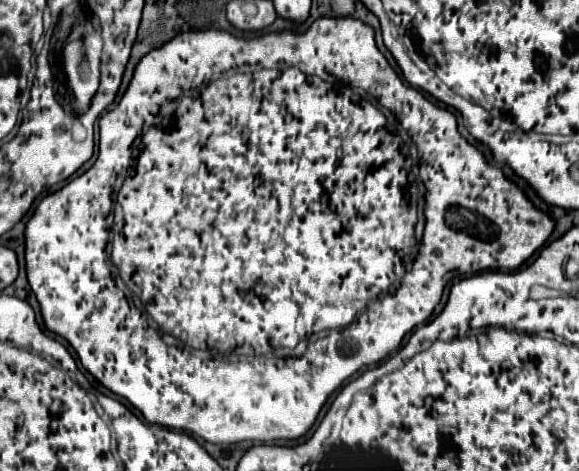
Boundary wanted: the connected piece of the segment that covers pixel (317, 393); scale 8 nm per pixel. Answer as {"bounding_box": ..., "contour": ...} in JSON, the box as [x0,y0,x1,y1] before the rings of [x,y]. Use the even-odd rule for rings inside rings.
{"bounding_box":[24,16,556,444],"contour":[[[320,16],[308,26],[304,32],[292,32],[290,28],[286,30],[276,30],[276,32],[266,32],[266,34],[256,34],[256,36],[234,36],[228,30],[200,30],[200,32],[180,32],[160,48],[150,50],[146,56],[140,58],[134,78],[124,92],[120,104],[114,109],[106,111],[100,117],[100,137],[99,152],[96,162],[92,164],[90,170],[68,182],[62,190],[56,190],[40,200],[36,206],[34,214],[26,222],[24,230],[24,258],[26,258],[26,276],[32,292],[36,294],[36,300],[40,304],[42,320],[46,330],[62,336],[78,354],[82,366],[110,392],[126,398],[134,408],[142,412],[142,416],[150,424],[160,424],[166,428],[180,428],[184,432],[190,432],[194,436],[200,436],[206,442],[212,444],[234,444],[234,442],[244,442],[244,440],[258,440],[258,442],[272,442],[272,440],[298,440],[302,438],[314,424],[320,408],[324,406],[326,398],[342,386],[350,376],[354,376],[360,368],[376,364],[384,360],[392,350],[396,350],[402,342],[402,338],[422,324],[426,320],[434,306],[440,302],[444,286],[448,282],[448,276],[454,272],[474,276],[478,272],[512,270],[522,266],[538,248],[544,246],[544,242],[550,238],[550,234],[556,228],[556,220],[536,208],[528,196],[512,182],[506,178],[502,168],[490,166],[486,162],[486,156],[472,146],[466,138],[460,136],[458,126],[456,126],[456,116],[440,108],[432,102],[428,102],[418,90],[404,86],[404,82],[398,78],[398,74],[392,70],[384,54],[376,48],[374,42],[374,30],[372,26],[364,24],[362,20],[350,18],[350,16]],[[298,64],[320,64],[324,66],[330,74],[334,76],[328,78],[318,78],[318,76],[308,76],[304,74]],[[252,66],[288,66],[288,68],[252,68]],[[364,90],[372,92],[378,96],[378,102],[386,108],[390,108],[400,124],[408,128],[412,140],[418,146],[420,152],[420,176],[424,178],[426,184],[426,202],[424,202],[424,215],[420,211],[420,195],[417,201],[418,216],[416,223],[416,186],[408,176],[404,176],[406,168],[396,168],[396,164],[388,164],[384,160],[384,148],[388,148],[388,138],[394,138],[394,132],[390,132],[390,124],[386,122],[384,112],[380,110],[378,102],[368,102],[366,98],[360,100],[360,96],[372,96]],[[178,98],[178,108],[174,112],[174,120],[168,126],[152,124],[154,118],[152,114],[158,112],[160,104],[164,100],[174,100]],[[252,128],[274,128],[278,132],[276,140],[252,140],[252,136],[264,136],[264,132],[252,132]],[[130,164],[130,172],[122,174],[122,186],[116,196],[116,208],[112,212],[114,222],[112,222],[112,254],[110,262],[118,268],[120,274],[128,274],[130,270],[130,230],[132,230],[132,242],[136,242],[136,256],[140,258],[138,262],[132,260],[132,280],[126,280],[126,286],[130,288],[132,294],[136,294],[142,304],[144,312],[162,328],[162,332],[174,336],[178,340],[176,346],[164,344],[164,340],[158,336],[156,330],[152,330],[146,322],[146,316],[142,310],[136,310],[136,306],[124,298],[124,294],[116,288],[114,278],[108,270],[108,258],[106,258],[106,244],[108,244],[108,224],[106,216],[112,208],[112,186],[114,186],[114,176],[122,170],[126,170]],[[414,244],[417,251],[422,248],[414,260],[412,272],[406,274],[406,266],[412,260],[414,254]],[[326,332],[318,342],[308,342],[308,348],[304,356],[296,358],[292,352],[298,346],[298,342],[310,338],[312,334]]]}

